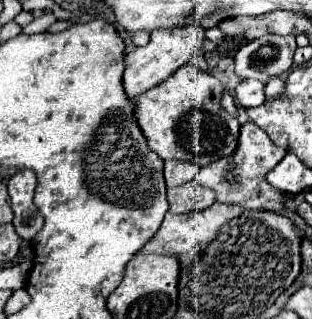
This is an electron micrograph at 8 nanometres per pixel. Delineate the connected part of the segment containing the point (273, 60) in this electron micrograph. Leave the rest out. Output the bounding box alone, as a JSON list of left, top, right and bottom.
[236,34,296,82]

